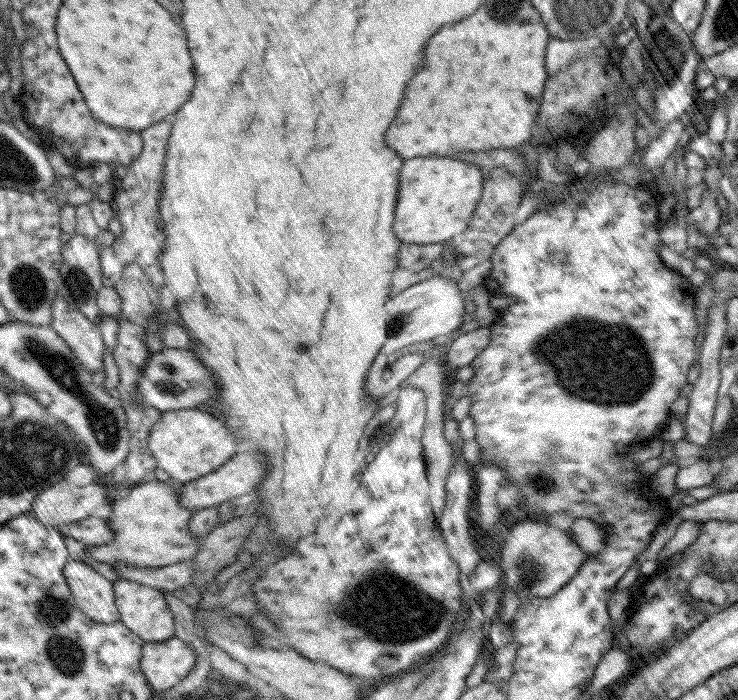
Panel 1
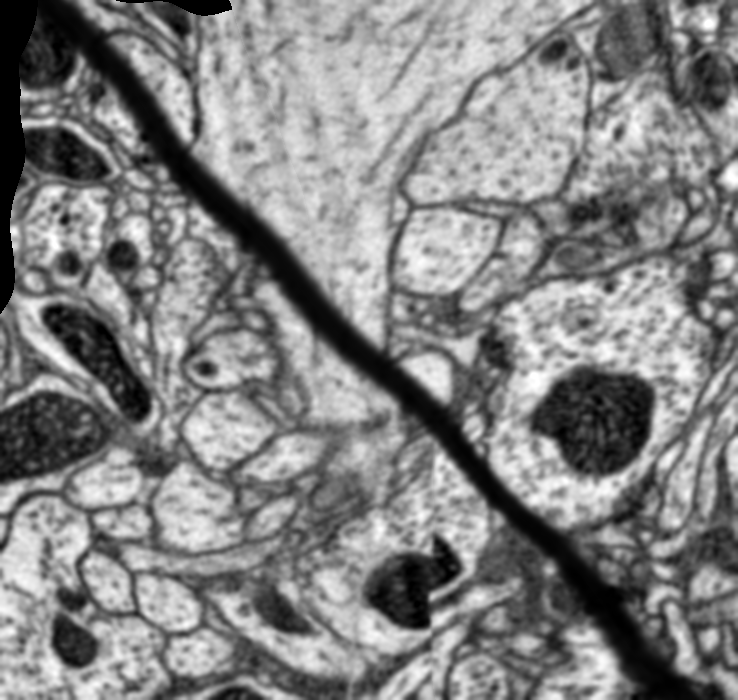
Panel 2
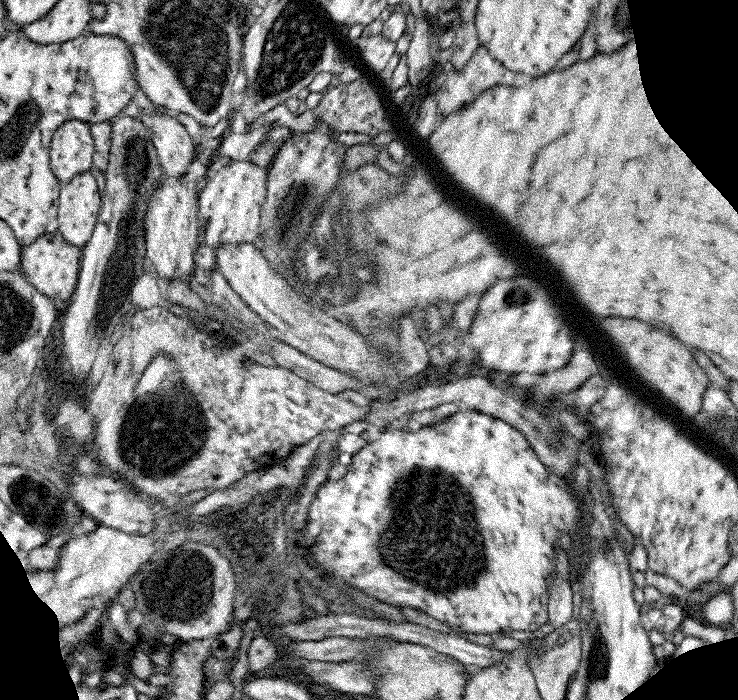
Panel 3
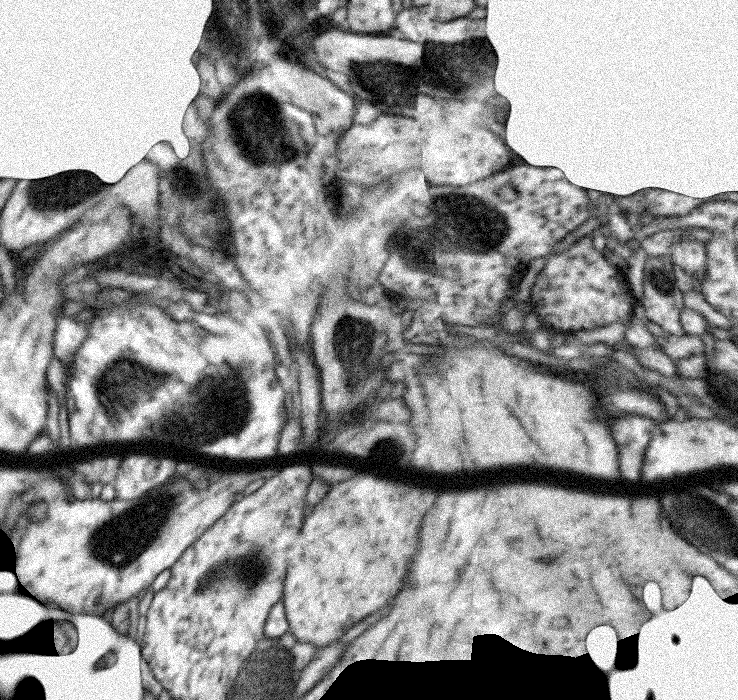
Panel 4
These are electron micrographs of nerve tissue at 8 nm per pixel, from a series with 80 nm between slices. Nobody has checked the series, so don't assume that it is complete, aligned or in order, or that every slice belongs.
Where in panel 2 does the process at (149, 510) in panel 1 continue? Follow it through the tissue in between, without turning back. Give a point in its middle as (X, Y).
(194, 515)

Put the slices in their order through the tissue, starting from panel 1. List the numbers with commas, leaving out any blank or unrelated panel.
1, 2, 3, 4

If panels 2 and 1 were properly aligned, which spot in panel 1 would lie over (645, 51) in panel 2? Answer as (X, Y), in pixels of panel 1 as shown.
(602, 16)

